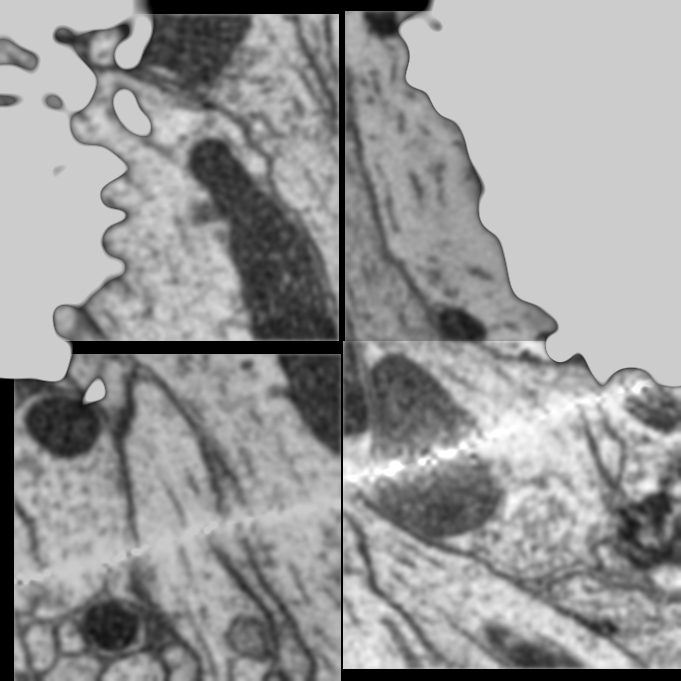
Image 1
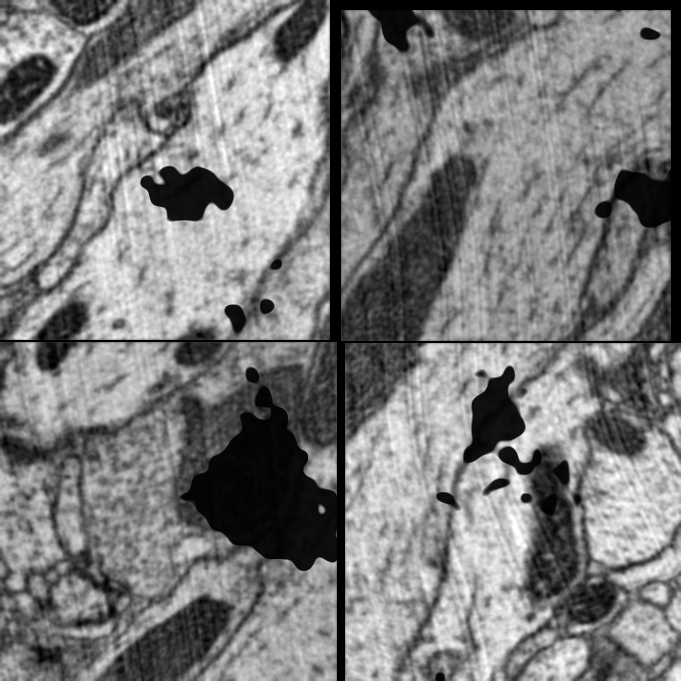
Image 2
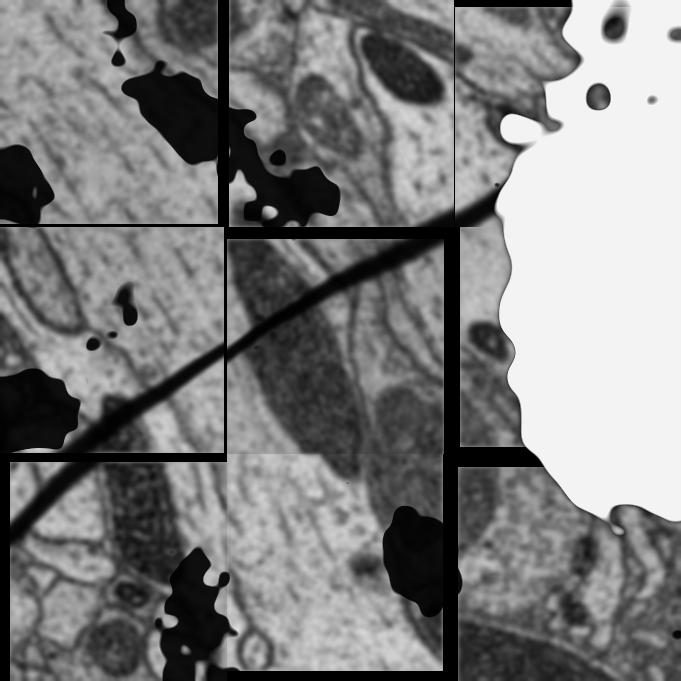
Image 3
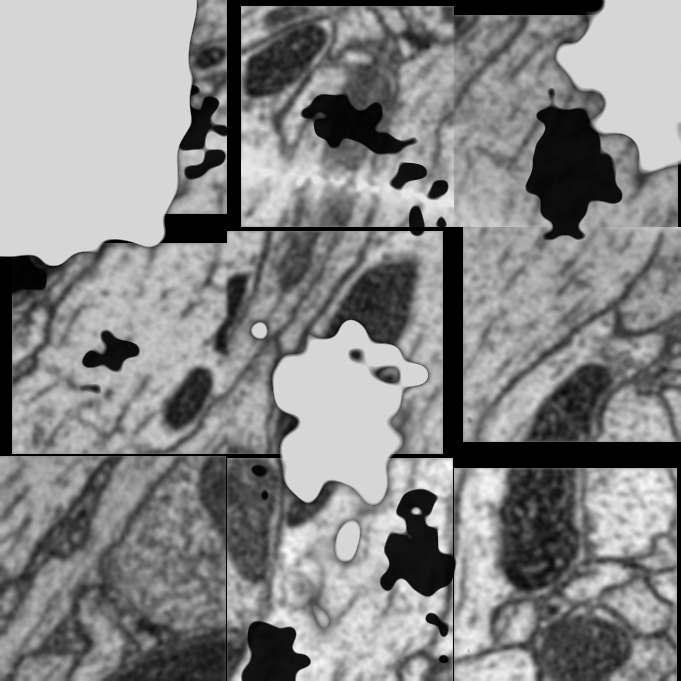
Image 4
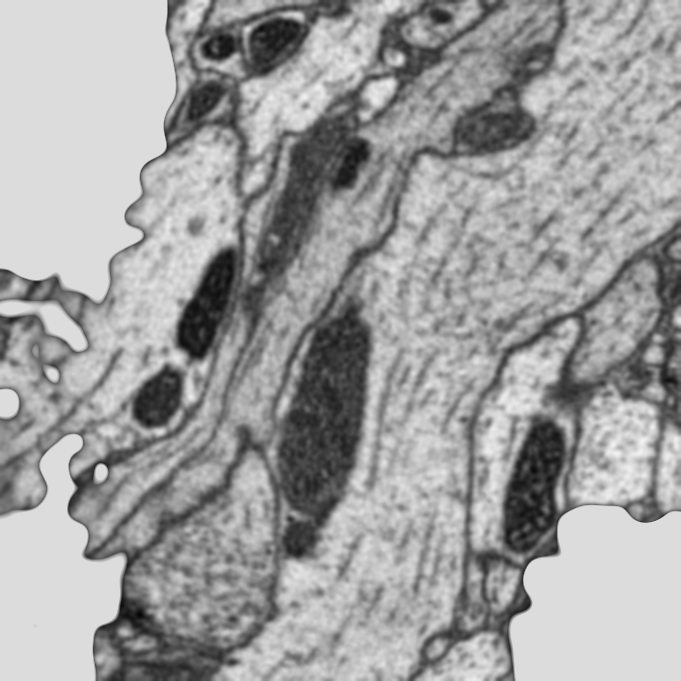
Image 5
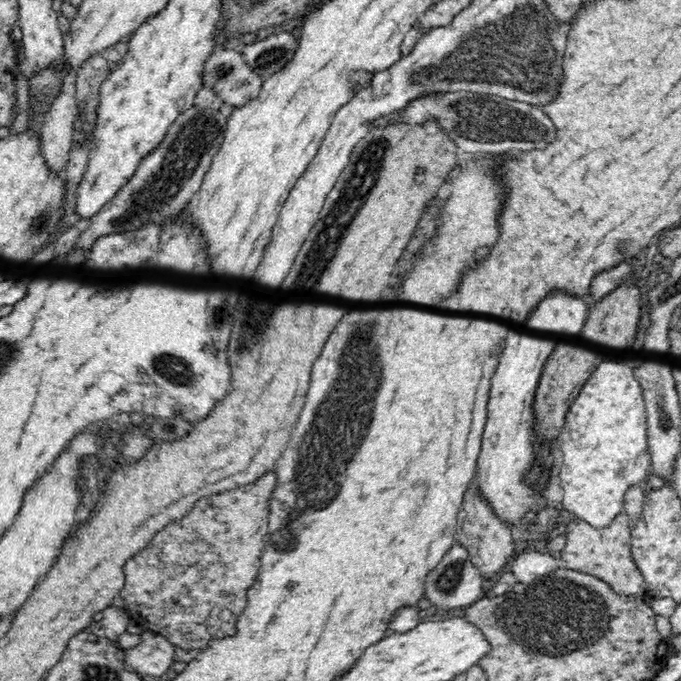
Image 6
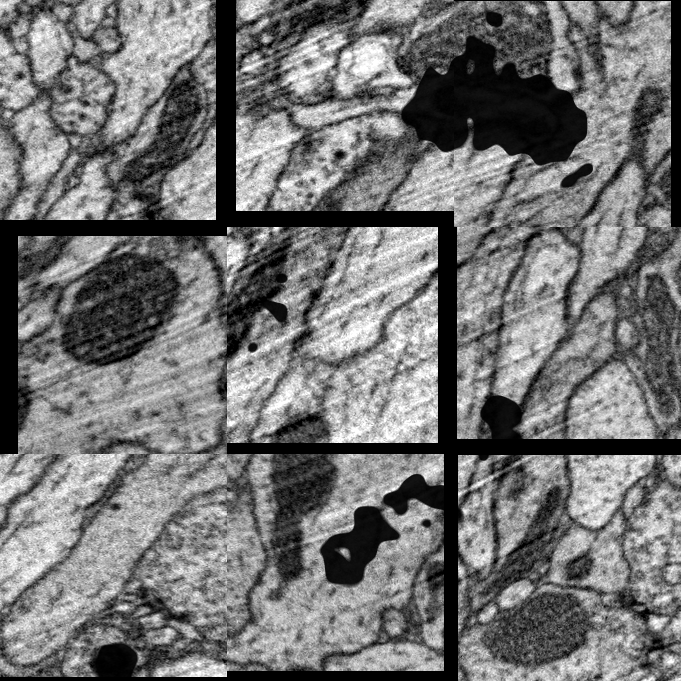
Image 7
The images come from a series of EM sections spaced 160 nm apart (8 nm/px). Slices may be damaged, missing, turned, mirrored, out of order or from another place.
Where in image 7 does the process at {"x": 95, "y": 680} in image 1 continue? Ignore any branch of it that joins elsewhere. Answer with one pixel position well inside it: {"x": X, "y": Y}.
{"x": 594, "y": 559}

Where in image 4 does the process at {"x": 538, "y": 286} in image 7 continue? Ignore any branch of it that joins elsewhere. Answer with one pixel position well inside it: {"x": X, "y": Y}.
{"x": 521, "y": 525}

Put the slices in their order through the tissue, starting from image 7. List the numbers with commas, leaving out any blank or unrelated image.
7, 6, 5, 4, 3, 2, 1

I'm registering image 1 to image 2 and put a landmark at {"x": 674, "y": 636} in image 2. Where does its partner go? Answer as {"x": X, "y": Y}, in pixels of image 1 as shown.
{"x": 44, "y": 676}

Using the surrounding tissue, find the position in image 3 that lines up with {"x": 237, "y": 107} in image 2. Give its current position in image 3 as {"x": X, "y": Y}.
{"x": 448, "y": 120}

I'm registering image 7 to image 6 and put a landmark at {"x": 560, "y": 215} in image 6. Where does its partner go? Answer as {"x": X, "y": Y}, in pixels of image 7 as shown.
{"x": 542, "y": 203}

